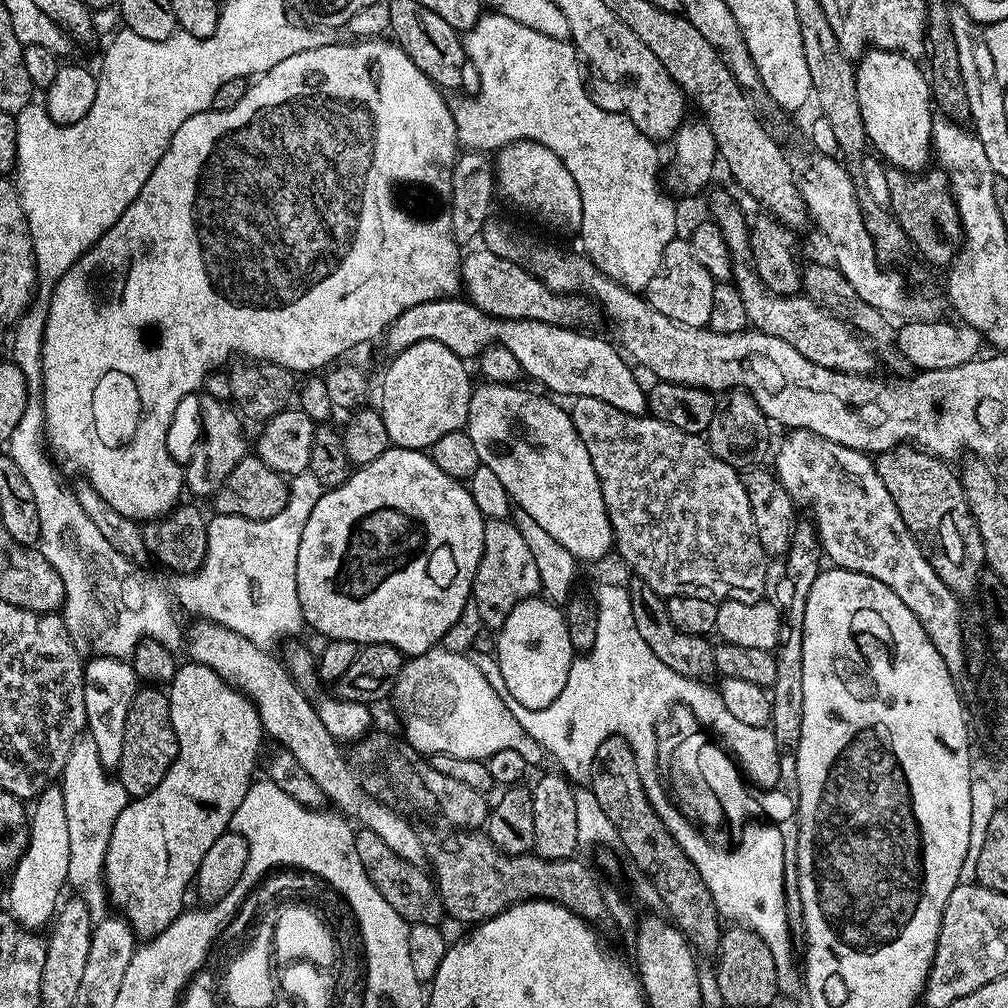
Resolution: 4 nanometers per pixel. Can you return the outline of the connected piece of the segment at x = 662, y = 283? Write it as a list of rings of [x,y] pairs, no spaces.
[[[677,238],[670,242],[670,246],[666,246],[658,274],[650,278],[646,299],[651,308],[658,310],[658,314],[666,314],[666,318],[679,324],[702,328],[710,322],[710,309],[714,303],[716,286],[717,281],[712,279],[706,266],[702,266],[698,258],[694,258],[694,250],[687,239]]]

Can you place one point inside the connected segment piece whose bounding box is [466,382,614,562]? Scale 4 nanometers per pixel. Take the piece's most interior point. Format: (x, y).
(530, 443)

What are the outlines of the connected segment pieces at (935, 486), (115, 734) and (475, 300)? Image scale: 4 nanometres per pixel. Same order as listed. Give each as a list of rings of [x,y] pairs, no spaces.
[[[901,446],[891,448],[889,452],[881,452],[875,457],[874,463],[878,478],[882,478],[886,490],[890,490],[890,498],[894,498],[894,506],[898,506],[898,514],[902,514],[910,534],[918,542],[930,566],[934,566],[938,578],[942,578],[942,582],[946,582],[946,586],[950,586],[952,593],[959,598],[966,598],[971,592],[973,595],[980,583],[980,573],[986,568],[984,547],[978,534],[978,526],[970,514],[959,475],[953,469],[951,472],[948,469],[951,467],[945,461],[915,446]]]
[[[93,655],[84,665],[84,697],[86,698],[86,735],[94,738],[98,758],[106,770],[119,769],[122,742],[126,739],[126,718],[132,699],[138,691],[136,672],[128,660],[113,656]]]
[[[476,247],[471,249],[473,252],[469,256],[467,253],[463,257],[460,274],[463,291],[468,291],[467,299],[478,310],[497,316],[499,320],[537,320],[561,324],[564,328],[584,326],[591,318],[593,305],[583,295],[551,292],[543,280],[534,278],[526,269],[506,258],[498,258],[498,254],[486,247]]]

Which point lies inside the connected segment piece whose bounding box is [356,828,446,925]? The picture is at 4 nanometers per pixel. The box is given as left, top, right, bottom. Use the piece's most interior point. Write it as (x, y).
(411, 890)

